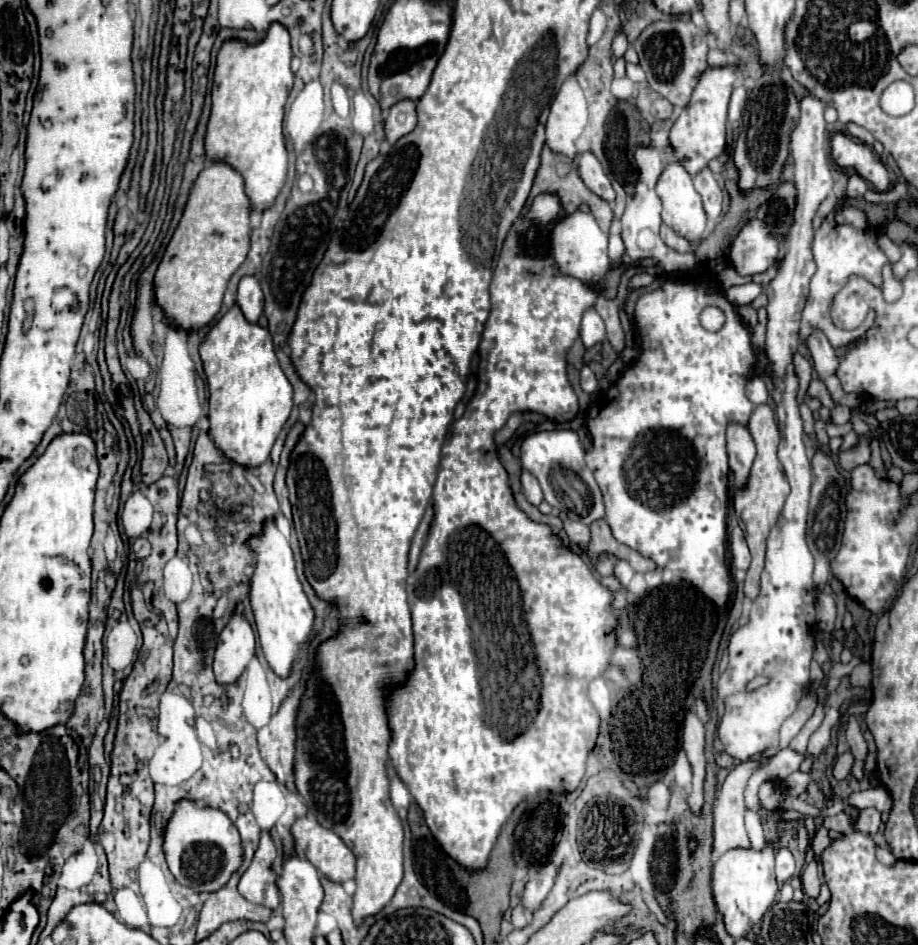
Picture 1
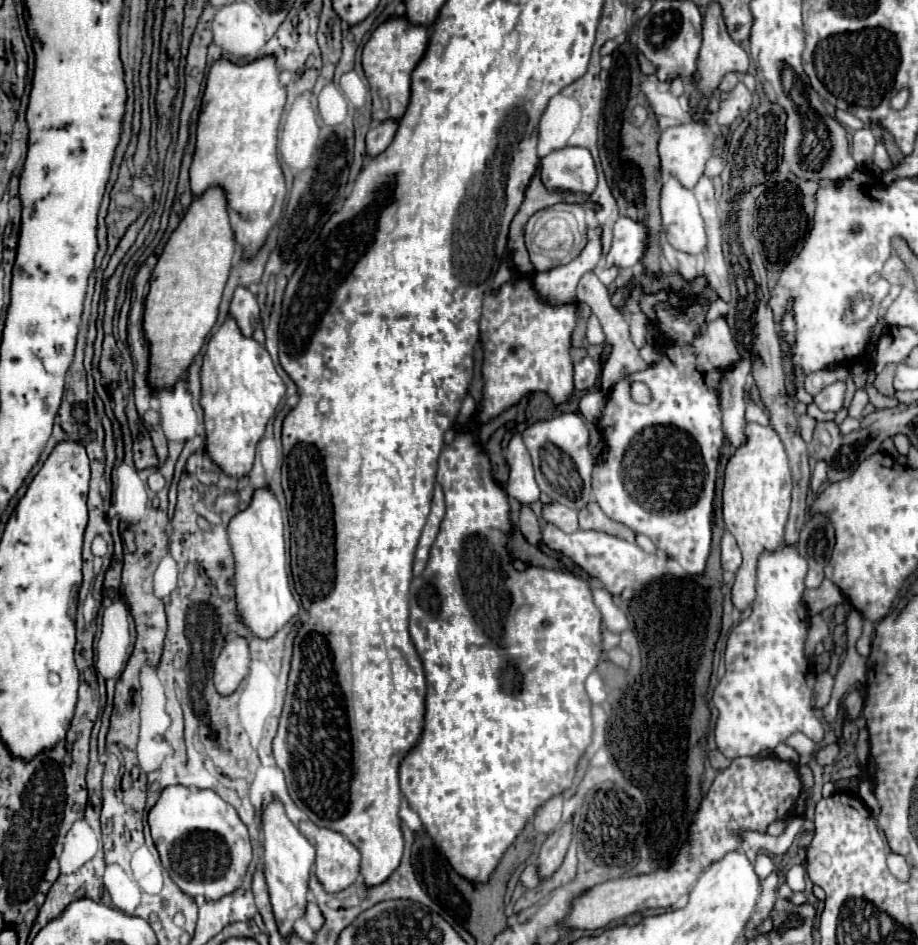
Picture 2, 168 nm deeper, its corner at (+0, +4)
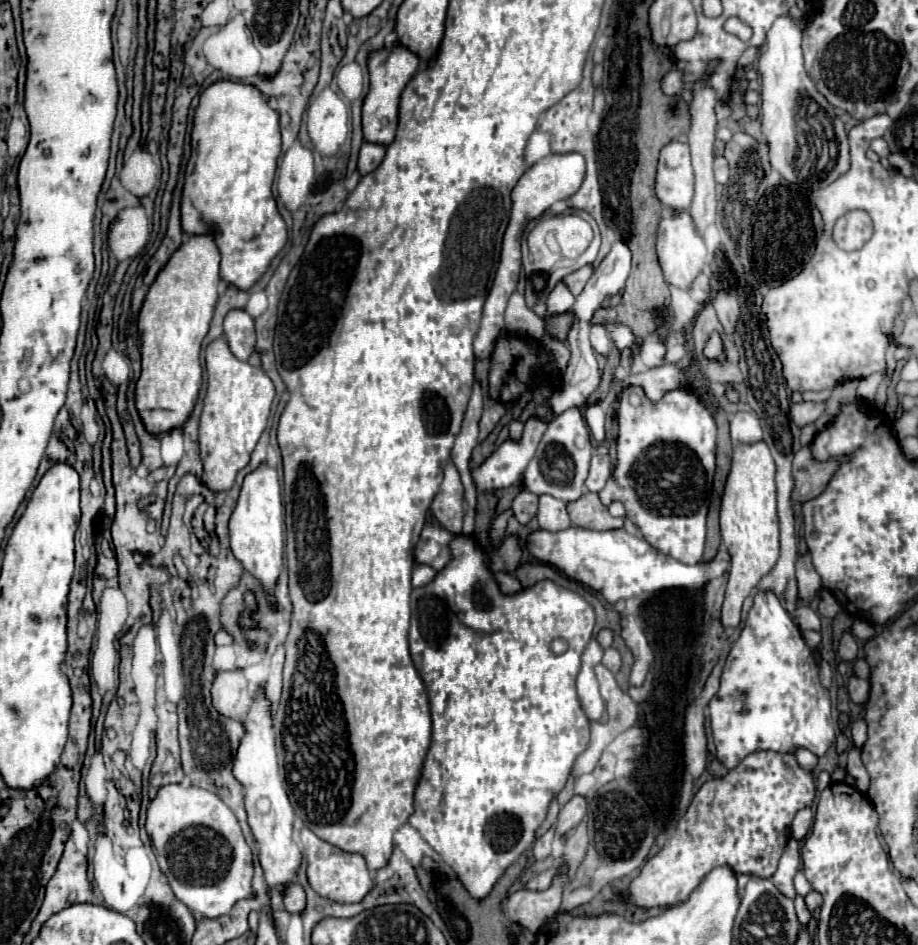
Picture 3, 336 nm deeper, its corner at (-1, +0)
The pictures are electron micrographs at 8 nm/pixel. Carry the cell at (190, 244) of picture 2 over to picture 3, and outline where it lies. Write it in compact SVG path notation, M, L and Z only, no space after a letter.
M191 235L187 237L181 247L173 253L169 263L157 275L155 283L151 285L145 303L139 313L139 351L141 351L141 377L135 383L135 407L143 421L143 427L151 435L169 433L173 429L181 429L199 395L203 369L199 363L201 341L209 331L209 323L213 317L213 309L217 303L219 291L219 249L211 235Z

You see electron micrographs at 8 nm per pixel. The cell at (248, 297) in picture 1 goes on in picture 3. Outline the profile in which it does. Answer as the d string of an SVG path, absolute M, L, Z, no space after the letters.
M235 309L229 311L223 323L223 335L227 337L231 353L239 361L247 361L255 347L255 325L247 311Z

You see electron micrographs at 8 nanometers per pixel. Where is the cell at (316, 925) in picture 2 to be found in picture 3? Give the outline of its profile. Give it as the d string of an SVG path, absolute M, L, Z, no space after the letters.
M297 881L283 887L283 905L289 913L301 913L305 909L305 891Z

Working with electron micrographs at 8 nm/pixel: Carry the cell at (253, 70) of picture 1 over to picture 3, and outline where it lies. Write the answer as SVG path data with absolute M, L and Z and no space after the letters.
M217 81L211 87L207 87L201 97L199 97L199 105L195 109L195 117L193 117L193 131L191 131L191 157L185 169L185 185L183 185L183 195L181 195L181 227L183 233L187 235L213 235L219 253L221 253L221 265L219 265L219 275L227 285L235 285L239 291L247 291L251 289L261 277L263 273L269 269L271 261L275 259L275 255L283 249L283 245L287 243L287 227L283 217L277 211L277 203L273 199L273 179L275 179L275 169L277 169L277 159L281 153L281 133L279 133L279 115L277 111L273 111L269 107L267 97L263 97L263 93L259 93L259 89L251 87L251 85L243 85L243 83L233 83L233 81Z

